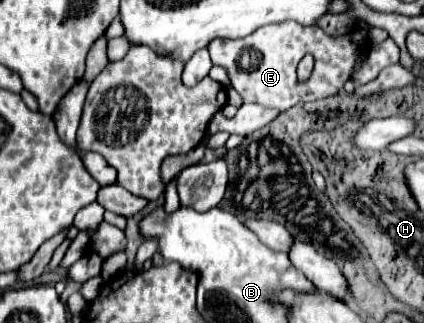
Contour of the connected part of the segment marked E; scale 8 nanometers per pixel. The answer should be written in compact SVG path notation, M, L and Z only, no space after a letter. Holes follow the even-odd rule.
M281 22L257 28L253 34L237 40L213 40L207 50L215 66L227 70L231 86L241 94L243 104L259 104L275 110L289 110L299 102L315 102L337 94L351 78L355 58L367 46L367 30L353 28L345 36L331 38L317 26ZM305 54L315 56L315 68L307 82L297 80L297 64Z

